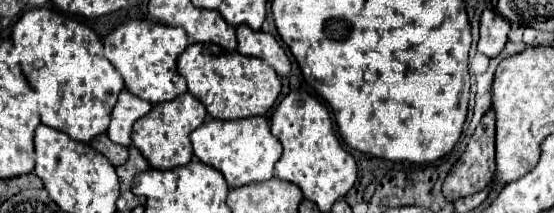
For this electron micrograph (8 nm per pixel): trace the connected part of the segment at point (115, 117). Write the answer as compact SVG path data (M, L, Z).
M122 89L122 93L118 95L118 103L116 103L114 111L112 111L108 137L118 145L128 147L134 121L144 117L150 109L152 109L152 105L148 101L132 95L128 89Z

